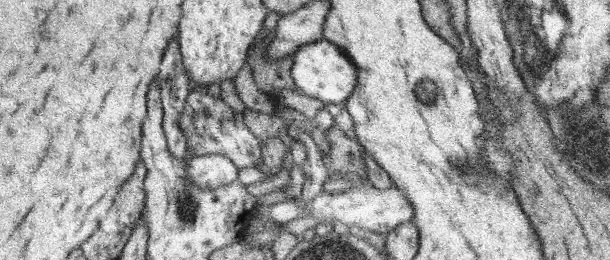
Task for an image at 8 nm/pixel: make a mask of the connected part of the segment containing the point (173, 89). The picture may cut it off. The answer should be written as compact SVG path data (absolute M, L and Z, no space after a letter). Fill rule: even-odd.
M173 34L171 42L165 46L161 56L161 66L156 79L160 90L162 112L162 131L166 140L167 150L175 158L187 157L186 142L178 125L185 97L190 91L182 56L179 50L177 34Z

